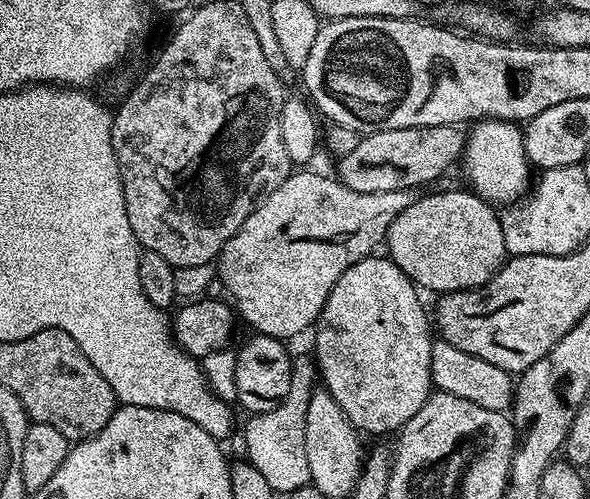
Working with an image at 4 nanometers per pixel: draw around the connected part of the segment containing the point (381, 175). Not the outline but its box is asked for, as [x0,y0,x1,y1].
[335,125,465,193]

